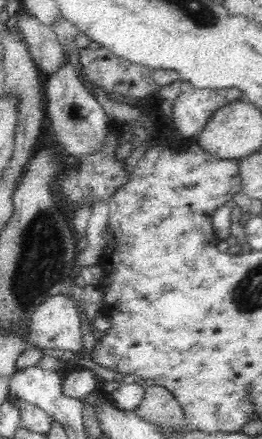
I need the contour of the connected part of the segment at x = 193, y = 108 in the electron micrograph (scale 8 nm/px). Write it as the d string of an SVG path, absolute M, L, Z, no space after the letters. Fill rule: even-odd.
M181 81L181 91L173 104L173 114L169 122L174 122L174 128L180 132L180 136L184 136L184 138L194 138L204 130L206 122L212 118L212 115L218 108L240 100L241 96L242 91L237 88L198 89L194 88L190 82Z

